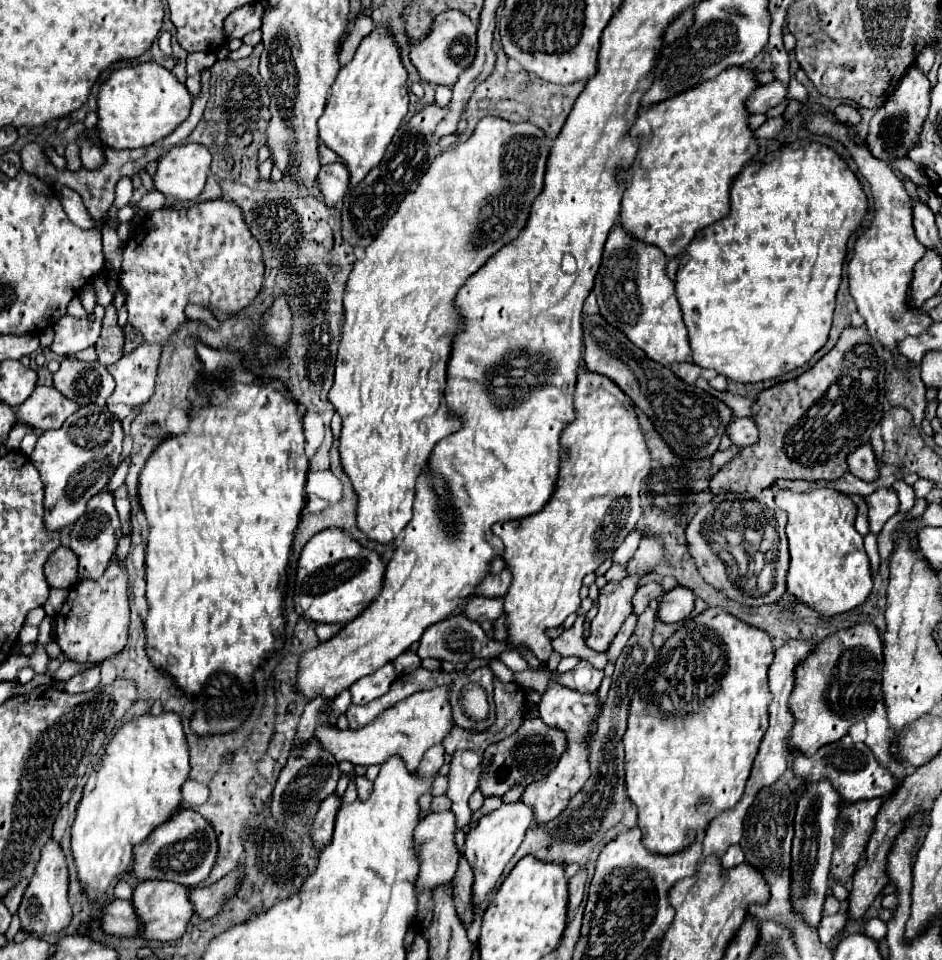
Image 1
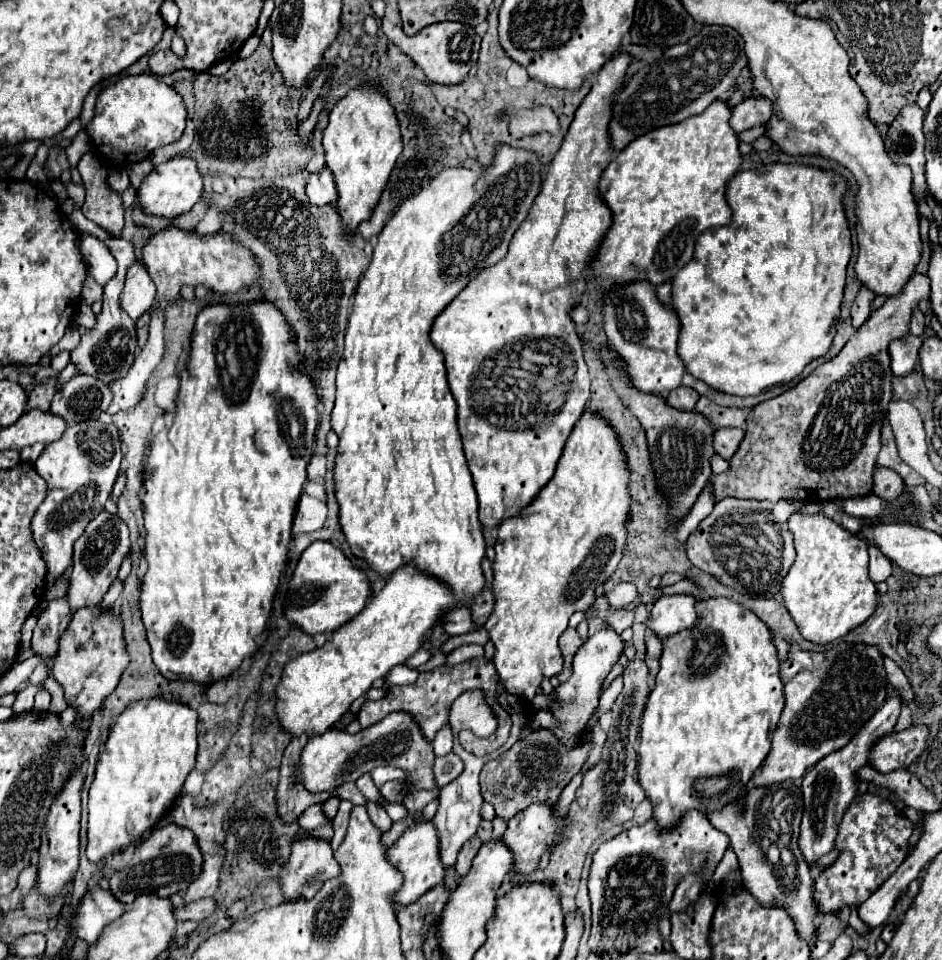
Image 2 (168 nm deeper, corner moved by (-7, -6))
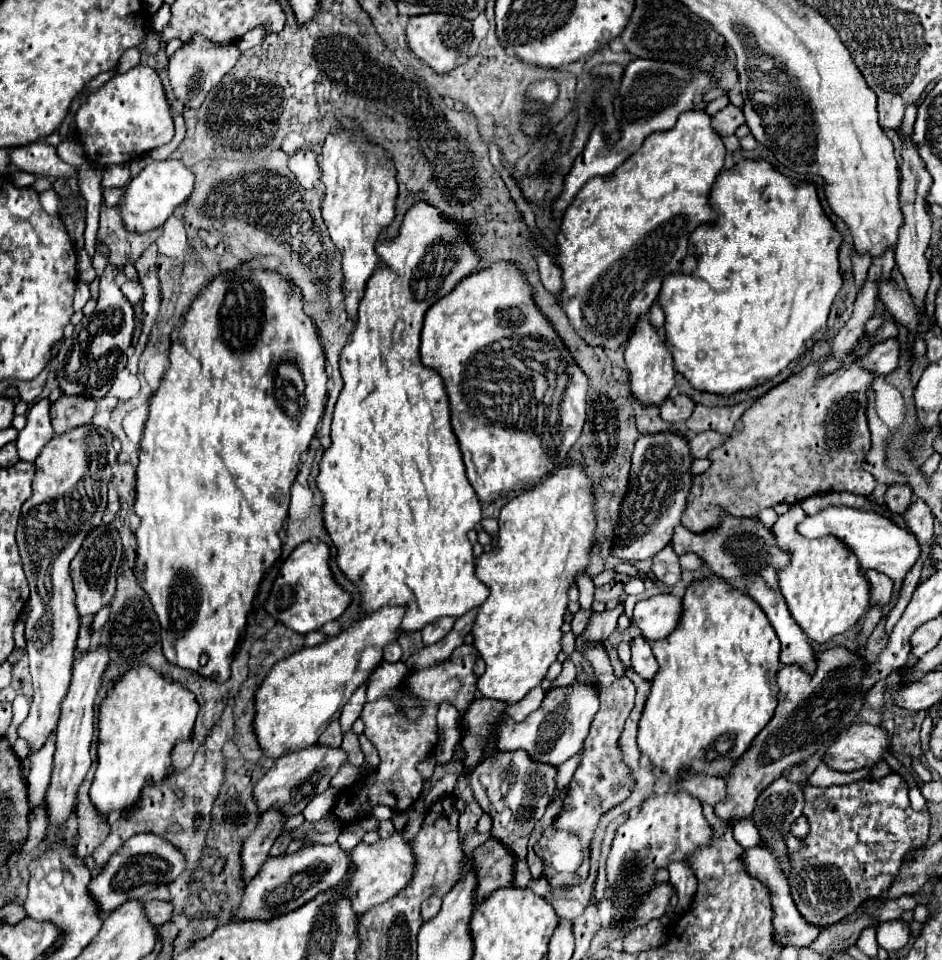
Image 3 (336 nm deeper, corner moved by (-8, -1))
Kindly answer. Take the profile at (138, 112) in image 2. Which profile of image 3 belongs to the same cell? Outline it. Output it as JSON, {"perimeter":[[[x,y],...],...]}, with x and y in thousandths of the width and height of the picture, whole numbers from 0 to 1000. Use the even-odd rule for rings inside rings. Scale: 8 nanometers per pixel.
{"perimeter":[[[144,68],[113,84],[83,114],[81,136],[93,168],[104,172],[130,172],[180,149],[185,143],[185,126],[168,74],[157,68]]]}

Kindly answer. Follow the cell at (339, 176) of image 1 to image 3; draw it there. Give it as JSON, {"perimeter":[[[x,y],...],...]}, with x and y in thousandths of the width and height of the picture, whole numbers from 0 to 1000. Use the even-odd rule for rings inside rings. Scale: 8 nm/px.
{"perimeter":[[[323,153],[323,155],[314,157],[312,161],[308,161],[306,164],[306,174],[314,182],[316,191],[323,197],[331,197],[340,189],[340,174],[335,170],[335,161],[327,153]]]}

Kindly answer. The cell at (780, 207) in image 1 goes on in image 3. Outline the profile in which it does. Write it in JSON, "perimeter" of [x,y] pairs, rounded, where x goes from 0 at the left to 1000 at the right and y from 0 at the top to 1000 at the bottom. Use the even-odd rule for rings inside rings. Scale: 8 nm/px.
{"perimeter":[[[786,168],[773,178],[766,178],[760,184],[760,191],[756,193],[754,199],[754,216],[762,222],[762,228],[754,234],[743,234],[739,241],[735,241],[730,249],[730,259],[732,266],[739,268],[741,278],[728,286],[728,284],[713,284],[705,289],[701,307],[699,307],[699,318],[703,320],[707,328],[705,345],[707,345],[707,361],[711,364],[715,372],[715,384],[728,393],[728,397],[741,405],[741,407],[752,407],[752,409],[762,409],[762,411],[777,411],[788,405],[798,405],[807,401],[813,395],[820,395],[826,391],[830,384],[837,382],[839,376],[847,374],[854,370],[868,353],[875,351],[877,347],[877,332],[881,326],[881,318],[887,309],[887,305],[894,299],[894,286],[890,280],[890,257],[894,253],[894,245],[887,241],[887,236],[881,232],[881,228],[875,224],[870,216],[870,207],[866,201],[866,193],[862,191],[843,191],[834,182],[826,180],[817,170],[813,168]]]}

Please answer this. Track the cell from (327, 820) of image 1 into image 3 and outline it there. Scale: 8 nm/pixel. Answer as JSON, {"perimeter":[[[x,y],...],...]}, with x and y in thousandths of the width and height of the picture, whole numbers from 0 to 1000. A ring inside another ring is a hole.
{"perimeter":[[[359,878],[350,880],[333,880],[318,884],[310,891],[299,893],[285,893],[272,914],[261,922],[255,945],[251,945],[248,959],[289,959],[301,951],[308,951],[323,941],[331,939],[338,930],[357,926],[372,903],[369,889],[361,884]]]}

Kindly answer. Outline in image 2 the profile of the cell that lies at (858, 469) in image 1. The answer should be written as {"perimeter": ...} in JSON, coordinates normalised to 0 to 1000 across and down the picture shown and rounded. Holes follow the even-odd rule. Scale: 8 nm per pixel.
{"perimeter":[[[931,485],[927,496],[927,515],[937,521],[950,521],[959,513],[959,500],[952,492]]]}

